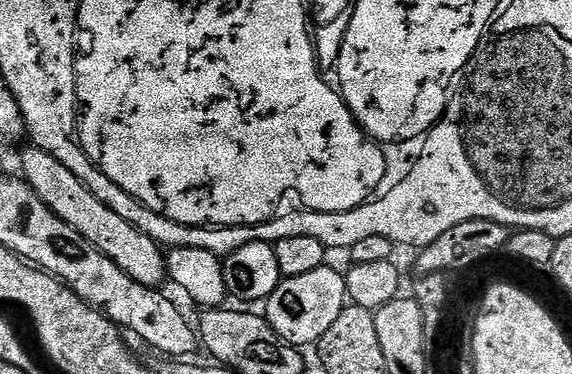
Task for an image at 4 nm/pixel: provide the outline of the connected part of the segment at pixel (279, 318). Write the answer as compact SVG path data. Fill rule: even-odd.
M327 264L316 268L316 272L307 272L304 276L283 278L276 292L272 292L272 296L266 299L264 317L276 336L280 336L289 346L313 347L324 336L324 332L332 328L336 316L340 316L340 312L348 304L343 271L333 270L332 266Z

